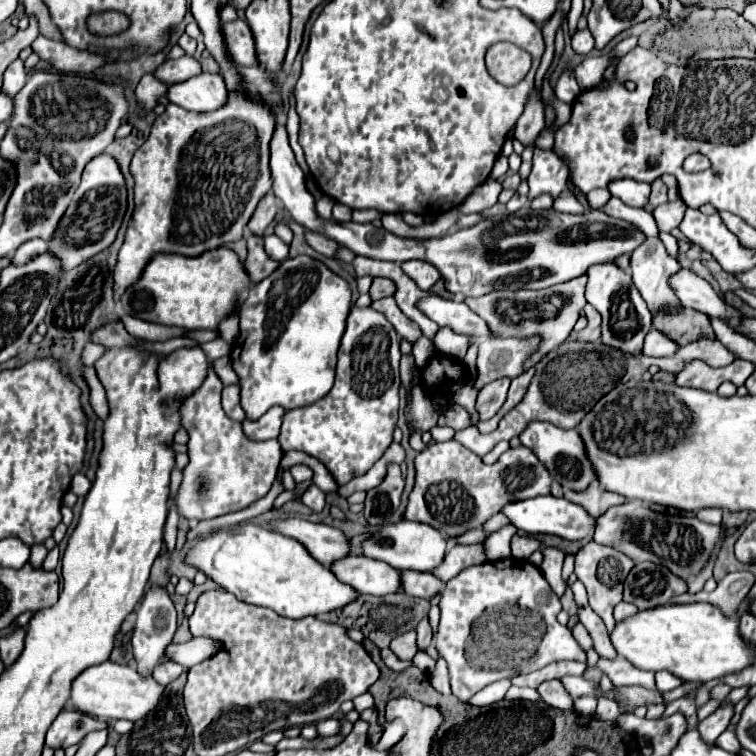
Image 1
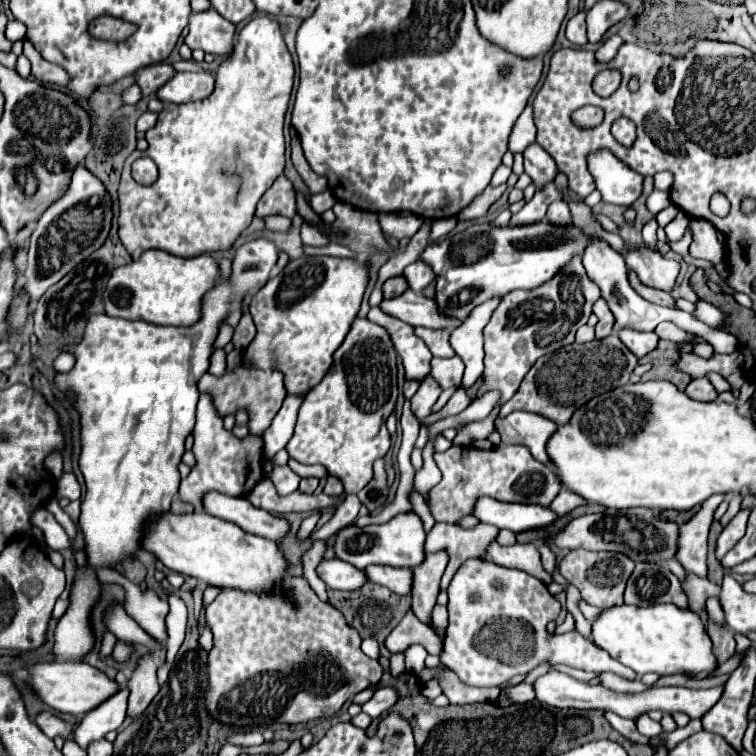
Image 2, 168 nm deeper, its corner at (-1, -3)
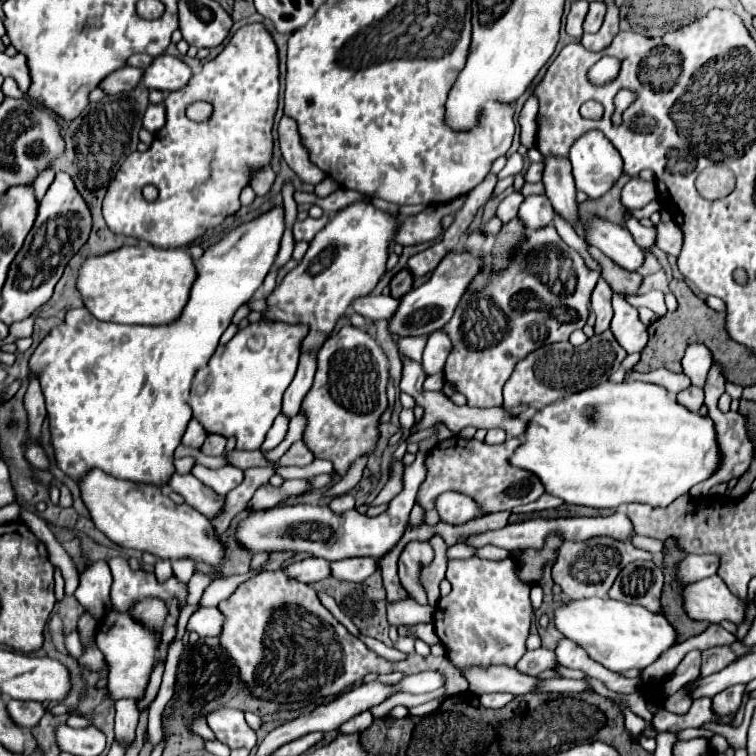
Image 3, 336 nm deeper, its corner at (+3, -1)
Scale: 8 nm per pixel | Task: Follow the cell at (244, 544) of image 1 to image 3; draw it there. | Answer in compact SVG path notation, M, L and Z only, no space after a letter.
M91 469L79 479L77 485L93 523L113 543L127 549L147 551L159 559L171 561L193 557L195 561L203 561L211 567L217 567L223 561L223 545L213 535L209 519L185 503L175 505L167 495L161 493L161 487L115 479L101 469Z

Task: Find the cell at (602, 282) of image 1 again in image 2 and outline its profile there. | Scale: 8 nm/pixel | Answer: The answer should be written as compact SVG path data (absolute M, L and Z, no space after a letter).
M595 241L595 245L589 245L587 253L583 253L583 265L585 265L585 271L587 271L589 279L601 289L601 297L607 301L607 307L611 309L611 313L615 317L615 331L625 329L625 327L627 329L637 329L637 331L655 331L655 327L661 321L673 321L673 323L677 323L677 327L705 339L717 353L733 353L739 347L739 341L731 333L721 331L717 327L711 327L711 325L695 319L691 313L685 313L685 311L679 311L679 309L659 307L655 303L645 301L643 297L639 297L639 293L635 293L635 289L629 283L629 269L625 265L625 259L617 251L613 251L609 247L609 243Z

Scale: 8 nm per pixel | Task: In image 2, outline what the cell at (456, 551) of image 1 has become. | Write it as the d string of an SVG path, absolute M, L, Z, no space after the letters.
M429 553L427 561L413 569L415 573L415 589L413 595L413 613L425 625L431 623L431 613L435 607L435 599L439 593L439 581L447 567L447 553Z

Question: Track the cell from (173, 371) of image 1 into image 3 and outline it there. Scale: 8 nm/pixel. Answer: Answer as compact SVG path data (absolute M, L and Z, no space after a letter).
M257 321L249 323L241 329L221 353L215 353L205 367L199 367L191 391L189 391L189 407L193 411L193 419L197 419L207 433L217 433L223 437L235 437L237 449L259 449L267 431L271 429L275 417L281 413L281 397L297 371L297 359L301 355L301 343L307 337L309 327L305 323L281 323L281 321Z

